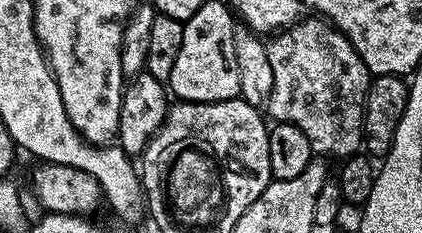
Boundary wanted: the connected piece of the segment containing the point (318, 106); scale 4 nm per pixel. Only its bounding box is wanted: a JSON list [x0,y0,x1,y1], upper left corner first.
[264,16,372,160]

